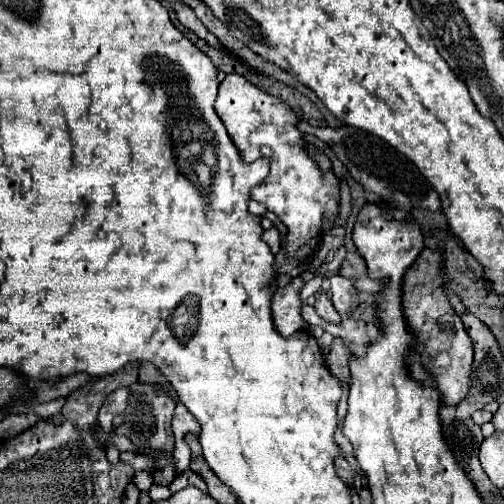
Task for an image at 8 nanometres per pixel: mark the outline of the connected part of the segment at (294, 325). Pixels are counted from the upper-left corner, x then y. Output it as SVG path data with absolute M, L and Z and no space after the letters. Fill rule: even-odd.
M295 276L291 284L287 284L285 288L279 288L273 296L271 308L273 308L273 318L281 336L291 336L293 332L305 326L305 320L301 316L303 300L299 296L299 290L305 286L305 282L307 280L303 276Z

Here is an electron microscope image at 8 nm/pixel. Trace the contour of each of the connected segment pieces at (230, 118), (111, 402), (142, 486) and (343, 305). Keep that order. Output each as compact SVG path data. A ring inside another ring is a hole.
M235 72L227 74L219 84L215 110L223 120L229 136L241 150L245 162L261 158L261 146L269 146L273 150L271 170L263 184L253 186L251 198L263 202L267 210L289 228L289 234L281 244L287 250L287 256L301 262L311 260L321 240L321 220L333 220L337 216L339 182L331 172L321 174L317 164L307 156L305 134L299 130L301 116L285 100L267 94L263 88Z
M126 387L116 389L107 396L104 404L100 408L98 422L105 432L113 434L112 420L116 415L124 412L129 397L128 391Z
M135 472L131 482L139 488L139 492L147 492L151 488L151 484L153 484L153 476L149 472Z
M333 274L329 280L331 280L331 294L333 294L331 300L339 314L343 314L349 308L355 308L359 304L359 290L353 286L351 280L347 280L345 276L339 276L339 274Z

